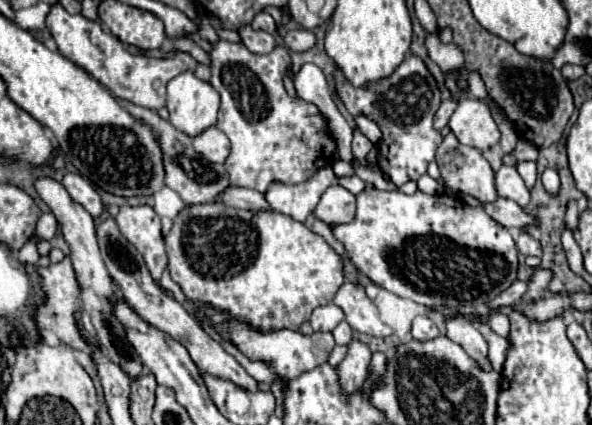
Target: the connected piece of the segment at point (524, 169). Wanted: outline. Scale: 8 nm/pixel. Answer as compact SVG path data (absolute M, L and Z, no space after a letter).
M520 161L520 163L516 163L516 169L522 175L524 183L532 189L534 183L536 183L536 163L532 163L532 161Z

